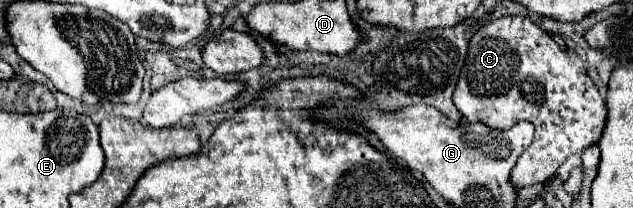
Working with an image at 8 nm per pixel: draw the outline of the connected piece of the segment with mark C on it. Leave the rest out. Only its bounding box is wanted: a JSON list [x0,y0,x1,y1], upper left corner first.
[453,17,607,191]

